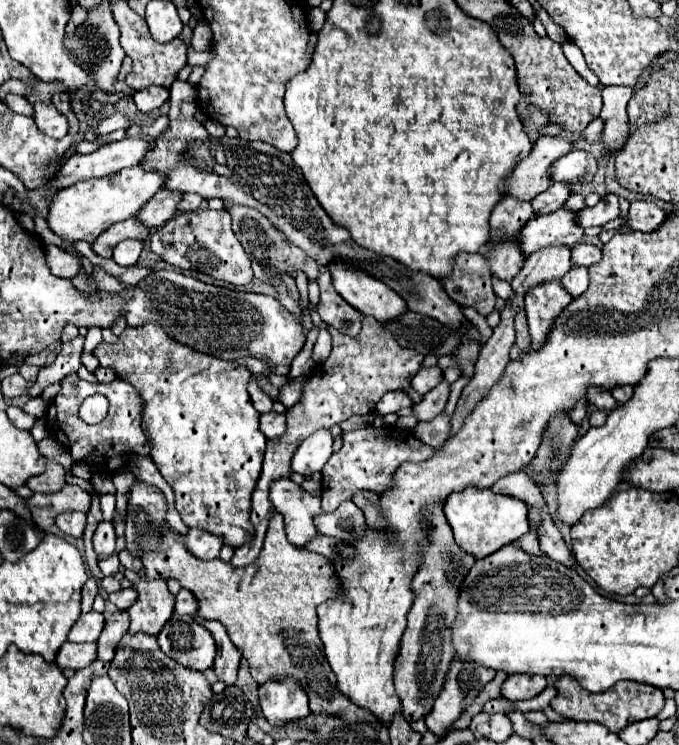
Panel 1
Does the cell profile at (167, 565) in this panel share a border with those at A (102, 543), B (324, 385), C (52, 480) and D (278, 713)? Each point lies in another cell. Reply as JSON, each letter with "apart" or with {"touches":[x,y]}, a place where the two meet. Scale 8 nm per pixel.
{"A":"apart","B":{"touches":[260,550]},"C":"apart","D":{"touches":[299,686]}}

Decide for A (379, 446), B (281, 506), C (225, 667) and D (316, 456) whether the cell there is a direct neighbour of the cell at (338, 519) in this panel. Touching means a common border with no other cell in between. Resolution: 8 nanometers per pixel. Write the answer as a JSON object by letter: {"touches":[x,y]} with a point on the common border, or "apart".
{"A":{"touches":[337,507]},"B":{"touches":[314,523]},"C":"apart","D":"apart"}

